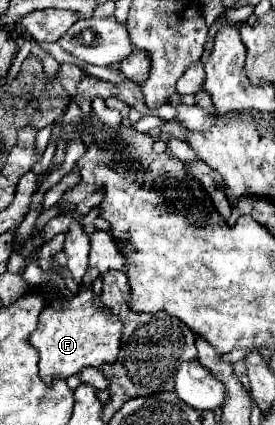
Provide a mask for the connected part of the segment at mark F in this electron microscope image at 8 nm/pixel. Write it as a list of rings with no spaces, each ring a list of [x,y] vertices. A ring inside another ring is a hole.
[[[81,286],[77,296],[71,298],[71,300],[53,302],[53,306],[47,306],[43,310],[43,314],[39,316],[39,326],[29,338],[33,348],[39,352],[39,376],[45,382],[51,382],[55,376],[69,378],[73,374],[79,374],[85,366],[101,368],[101,366],[105,366],[109,362],[117,362],[121,328],[123,328],[121,320],[111,310],[105,310],[105,306],[101,306],[99,296],[93,292],[93,286]]]

